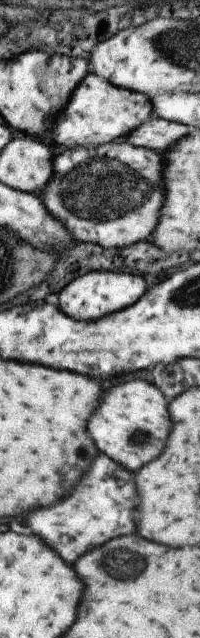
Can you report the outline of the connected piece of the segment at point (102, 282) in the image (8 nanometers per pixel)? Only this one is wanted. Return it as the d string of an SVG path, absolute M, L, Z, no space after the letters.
M95 270L73 279L56 297L60 299L59 308L66 315L74 317L75 320L94 321L134 305L146 290L146 281L140 274Z

